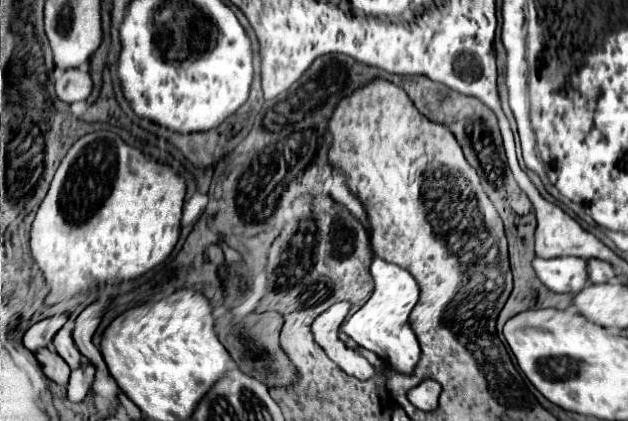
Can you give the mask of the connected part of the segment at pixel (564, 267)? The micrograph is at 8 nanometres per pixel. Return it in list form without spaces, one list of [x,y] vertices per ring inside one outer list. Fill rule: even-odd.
[[[558,257],[558,259],[534,259],[534,271],[540,281],[556,293],[578,293],[588,283],[586,259]]]

